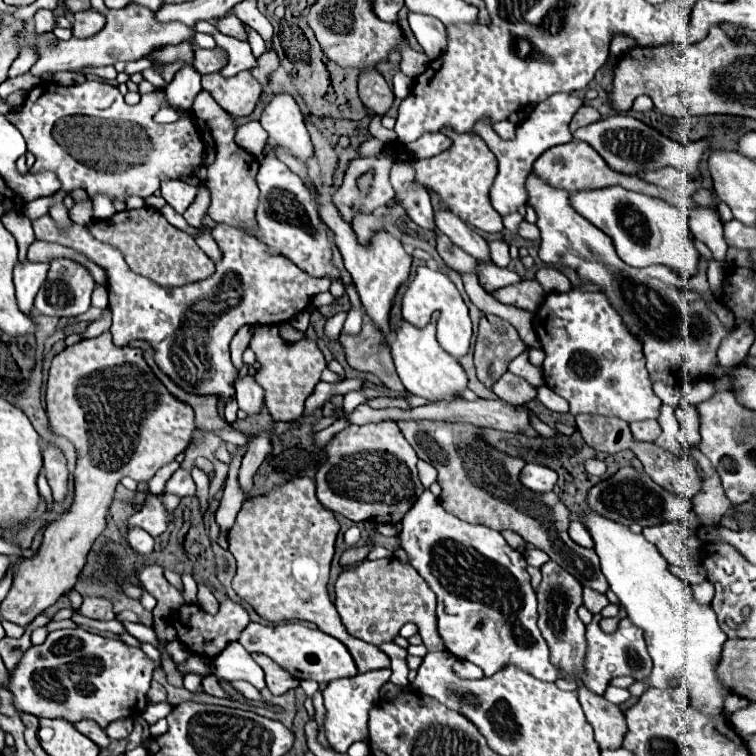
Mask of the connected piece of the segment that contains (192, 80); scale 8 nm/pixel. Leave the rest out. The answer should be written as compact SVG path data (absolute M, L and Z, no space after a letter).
M184 67L184 71L180 71L180 75L176 75L176 79L164 87L166 101L176 111L190 111L194 97L200 91L200 75L192 71L192 67Z

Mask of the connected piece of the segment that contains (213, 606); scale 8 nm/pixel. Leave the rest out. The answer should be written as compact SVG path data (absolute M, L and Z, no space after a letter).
M202 591L200 595L198 595L198 605L204 609L204 611L208 611L208 613L216 613L218 611L218 601L216 601L216 597L212 595L212 591Z

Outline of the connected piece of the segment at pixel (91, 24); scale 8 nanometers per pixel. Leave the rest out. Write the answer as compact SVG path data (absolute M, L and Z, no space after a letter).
M88 9L88 11L82 11L82 13L76 13L74 15L74 21L72 21L72 33L74 37L80 37L80 39L86 39L86 37L92 37L96 35L96 31L100 31L106 23L106 17L94 9Z

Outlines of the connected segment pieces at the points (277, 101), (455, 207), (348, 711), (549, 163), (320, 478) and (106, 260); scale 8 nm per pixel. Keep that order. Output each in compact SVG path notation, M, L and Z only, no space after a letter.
M278 91L270 101L266 101L260 125L266 129L270 143L286 147L298 161L306 163L306 159L314 153L300 107L290 93Z
M444 127L441 132L452 139L452 147L432 159L412 159L416 181L426 189L438 193L442 203L464 223L486 233L502 231L502 216L490 205L488 199L492 179L496 177L496 157L492 151L488 151L486 143L472 133L457 133L448 127Z
M378 669L378 671L368 671L368 673L358 673L352 679L338 679L332 681L324 689L324 707L326 707L326 717L324 717L324 735L328 739L330 749L336 753L346 753L348 747L356 741L366 741L368 739L368 711L380 701L380 687L390 679L390 669Z
M570 141L570 143L564 143L560 147L548 149L540 159L536 159L534 169L536 169L536 175L540 175L540 179L548 179L552 185L556 185L560 189L566 189L570 193L582 191L582 189L588 189L588 187L602 189L602 187L610 187L610 185L620 185L624 189L646 193L650 197L660 197L660 199L666 199L668 203L672 203L672 197L670 197L668 191L664 191L660 187L648 187L648 183L640 183L636 179L636 175L624 175L624 173L612 171L592 147L588 147L586 143L578 143L578 141Z
M392 419L370 425L348 425L324 445L326 461L316 471L318 501L346 519L360 521L402 521L408 507L424 493L418 479L418 457Z
M44 215L32 225L36 239L72 247L108 271L110 311L114 315L110 331L116 347L126 347L132 341L148 341L154 349L156 365L178 387L194 395L216 395L224 405L234 397L234 379L238 375L238 369L230 361L230 341L236 331L242 325L286 323L298 311L306 309L314 295L330 289L328 279L304 275L288 259L268 255L246 231L224 223L212 229L212 237L222 251L222 259L214 263L212 277L184 287L162 287L136 275L116 247L94 239L88 229L76 223L70 229L58 229Z

